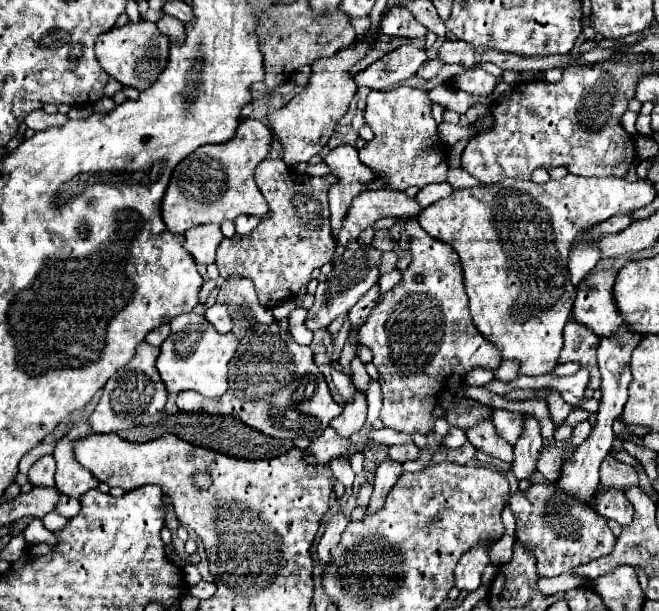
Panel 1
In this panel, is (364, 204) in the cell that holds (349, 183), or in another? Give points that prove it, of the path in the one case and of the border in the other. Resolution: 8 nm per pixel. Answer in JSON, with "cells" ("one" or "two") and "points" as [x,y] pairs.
{"cells":"two","points":[[336,240],[340,235],[343,221],[347,217],[353,199],[369,190]]}

